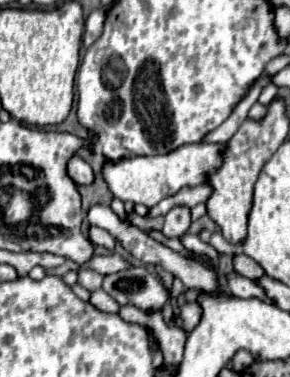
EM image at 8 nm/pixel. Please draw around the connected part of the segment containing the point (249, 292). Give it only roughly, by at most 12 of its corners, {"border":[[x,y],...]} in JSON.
{"border":[[228,274],[228,288],[236,298],[262,298],[274,304],[266,296],[258,282]]}

